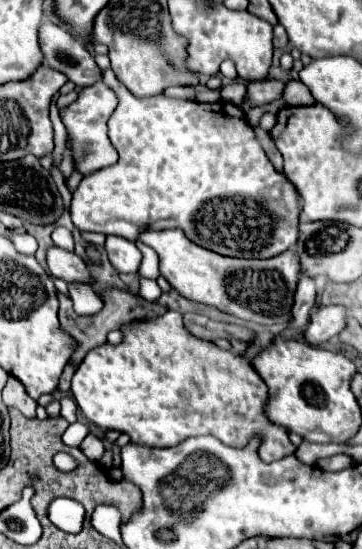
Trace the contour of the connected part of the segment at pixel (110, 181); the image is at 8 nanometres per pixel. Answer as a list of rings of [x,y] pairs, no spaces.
[[[111,68],[103,70],[101,80],[117,94],[119,98],[119,106],[115,108],[115,112],[109,118],[109,138],[111,144],[115,146],[115,150],[119,152],[119,160],[117,164],[97,170],[89,176],[85,176],[77,190],[73,192],[73,200],[71,200],[71,220],[75,224],[77,230],[89,230],[89,232],[103,232],[103,234],[115,234],[115,236],[123,236],[129,240],[137,240],[139,234],[147,232],[147,230],[167,230],[167,228],[181,228],[185,232],[185,236],[195,242],[197,246],[203,246],[211,252],[217,252],[221,256],[233,256],[233,258],[273,258],[289,248],[295,246],[297,238],[299,238],[299,214],[301,214],[301,206],[299,206],[299,194],[295,190],[295,186],[285,178],[285,174],[277,172],[271,164],[271,160],[265,156],[253,126],[247,122],[245,112],[233,104],[233,102],[215,102],[215,104],[201,104],[201,102],[191,102],[191,100],[179,100],[179,98],[169,98],[165,94],[153,96],[153,98],[135,98],[113,74]]]

